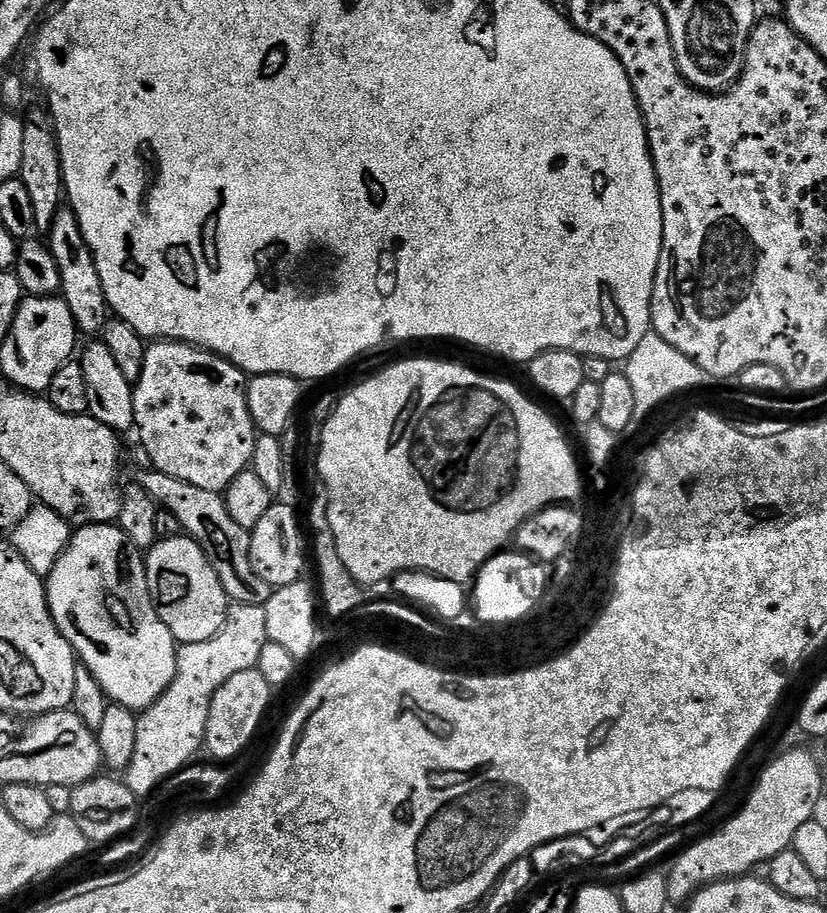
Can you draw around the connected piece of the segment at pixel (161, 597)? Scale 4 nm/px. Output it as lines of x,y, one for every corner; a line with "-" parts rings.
187,534
157,539
147,549
144,569
158,618
166,622
166,630
170,630
177,645
206,642
206,638
214,638
214,634
222,630
230,601
214,566
200,549
198,541

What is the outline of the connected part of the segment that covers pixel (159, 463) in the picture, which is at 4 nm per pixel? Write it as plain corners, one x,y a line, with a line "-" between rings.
179,340
149,343
146,347
146,366
142,366
142,378
138,378
138,382
133,387
132,397
134,398
134,418
136,419
134,428
135,431
140,431
144,452
152,459
151,467
155,471
170,474
182,482
190,482
190,486
198,486
202,490
223,493
224,489
230,486
230,482
234,482
234,478
238,478
238,474
242,474
251,465
258,433
248,405
246,376
239,368
236,368
228,360
217,356
216,353
198,348
195,344
181,344

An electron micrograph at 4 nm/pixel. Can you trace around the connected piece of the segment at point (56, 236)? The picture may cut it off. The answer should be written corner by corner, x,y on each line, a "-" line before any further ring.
61,206
52,223
52,229
46,234
48,249
54,254
54,262
58,262
60,275
59,295
70,306
70,314
74,314
77,333
84,332
88,338
101,335
110,319
108,299
102,290
102,278
98,278
98,266
94,262
94,254
82,234
82,226
73,214
71,207

